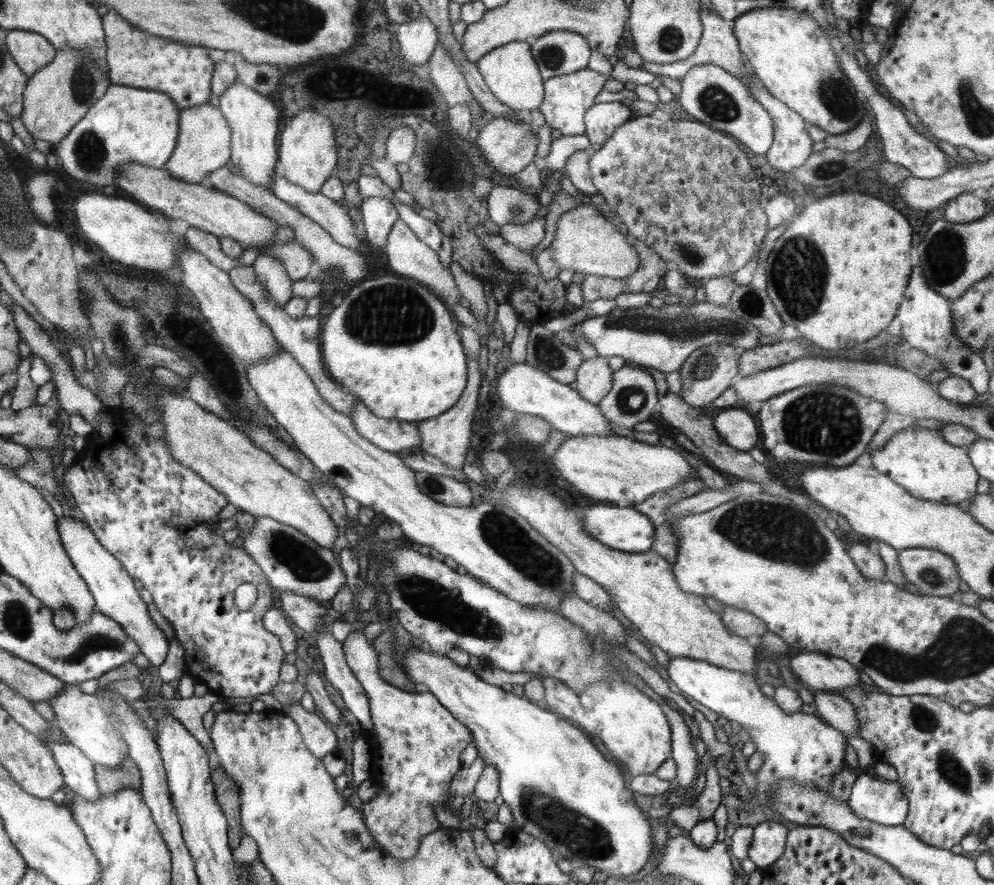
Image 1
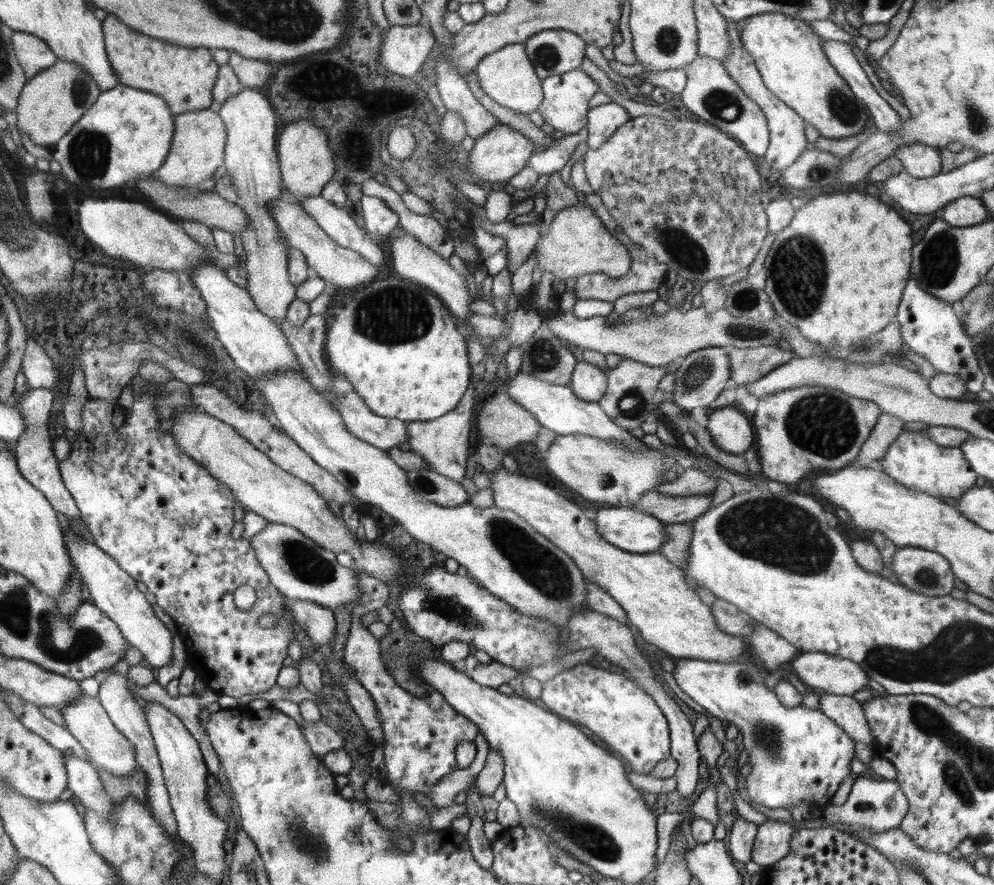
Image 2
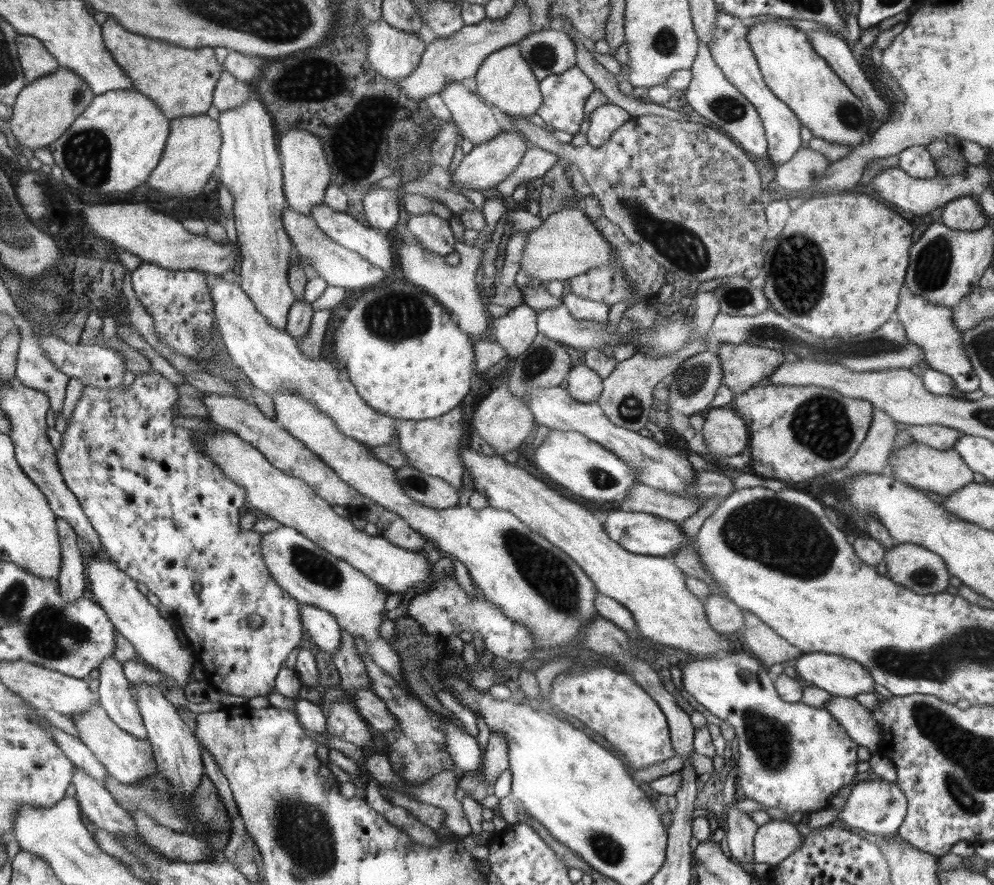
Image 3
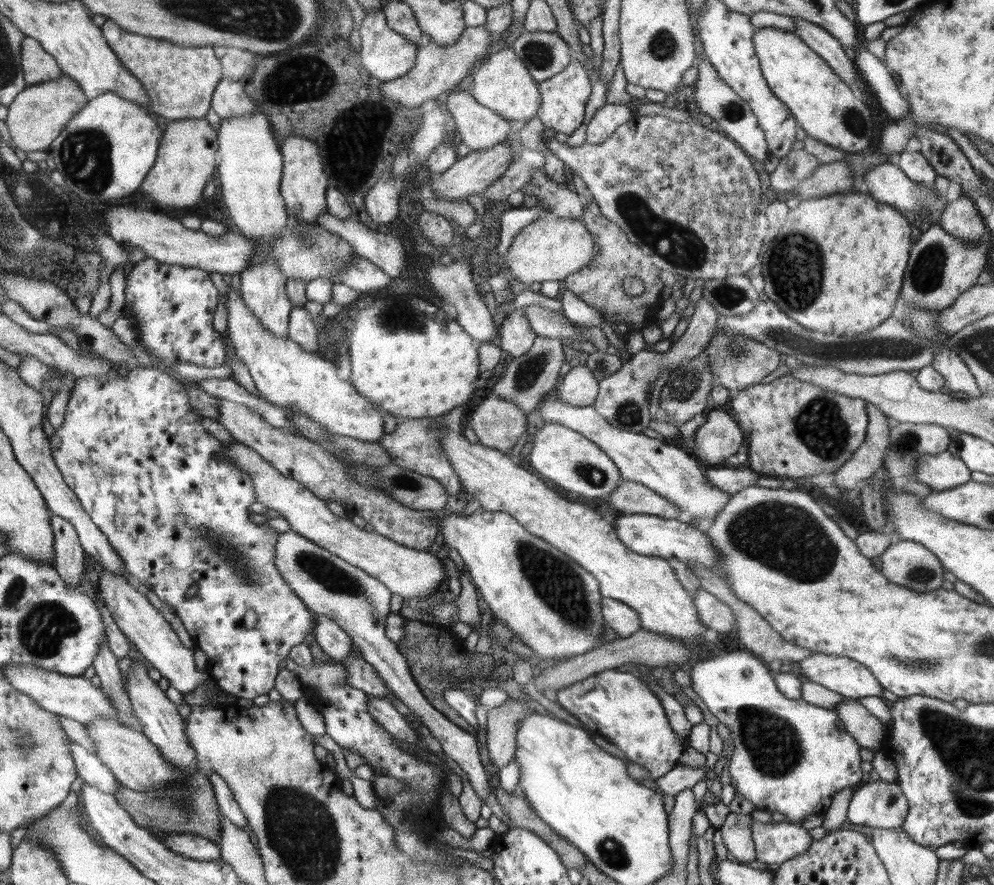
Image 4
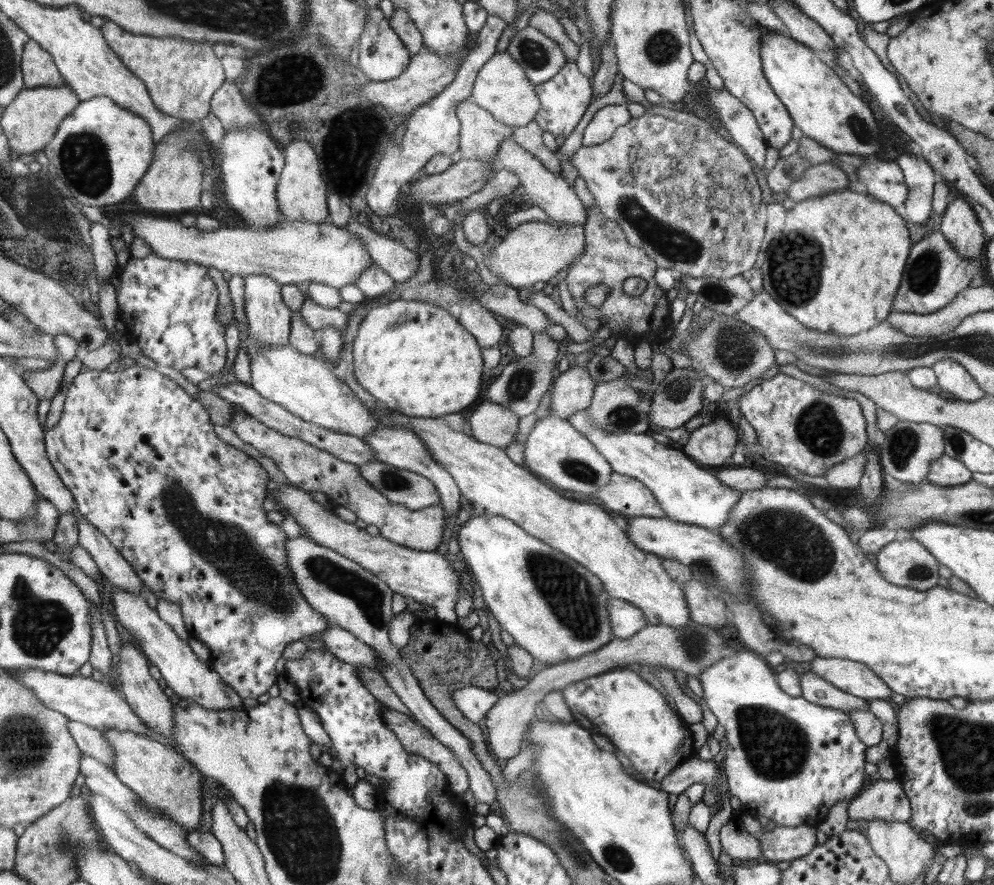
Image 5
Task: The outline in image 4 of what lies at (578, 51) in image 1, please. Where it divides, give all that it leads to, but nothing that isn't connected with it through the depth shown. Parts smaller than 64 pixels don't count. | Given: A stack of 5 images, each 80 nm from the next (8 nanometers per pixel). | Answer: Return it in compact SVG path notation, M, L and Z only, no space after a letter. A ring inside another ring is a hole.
M524 29L511 47L537 83L562 72L572 59L566 41L552 31Z

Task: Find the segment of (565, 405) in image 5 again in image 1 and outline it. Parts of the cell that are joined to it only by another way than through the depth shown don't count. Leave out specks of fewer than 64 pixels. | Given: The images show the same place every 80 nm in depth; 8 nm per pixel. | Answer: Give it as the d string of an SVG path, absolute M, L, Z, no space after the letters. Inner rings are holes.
M588 355L576 374L576 392L588 403L598 405L612 389L612 370L605 357Z

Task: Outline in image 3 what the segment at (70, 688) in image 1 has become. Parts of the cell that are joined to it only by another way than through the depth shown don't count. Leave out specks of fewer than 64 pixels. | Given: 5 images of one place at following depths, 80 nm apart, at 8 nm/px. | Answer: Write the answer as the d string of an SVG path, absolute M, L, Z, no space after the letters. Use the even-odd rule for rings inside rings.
M100 706L87 708L82 714L70 716L75 724L81 741L95 754L95 757L105 766L107 774L113 776L122 784L134 784L137 780L156 775L157 764L153 757L153 748L148 740L140 740L130 732L122 730L107 715Z

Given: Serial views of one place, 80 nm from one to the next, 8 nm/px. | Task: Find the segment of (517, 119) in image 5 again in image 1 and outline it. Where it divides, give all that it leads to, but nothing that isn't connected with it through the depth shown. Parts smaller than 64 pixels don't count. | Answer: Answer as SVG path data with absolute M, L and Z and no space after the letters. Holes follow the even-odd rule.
M530 42L506 43L487 52L477 62L484 82L492 94L504 105L513 110L536 110L542 104L545 88L544 79L534 62Z

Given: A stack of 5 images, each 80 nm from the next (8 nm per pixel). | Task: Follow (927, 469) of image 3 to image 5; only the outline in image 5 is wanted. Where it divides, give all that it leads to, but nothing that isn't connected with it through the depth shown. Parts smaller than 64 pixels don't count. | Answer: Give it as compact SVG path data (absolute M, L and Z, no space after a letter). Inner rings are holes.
M946 453L939 456L938 460L934 460L930 464L930 472L926 476L928 482L938 486L953 487L958 484L972 481L973 473L966 469L966 466L951 458Z

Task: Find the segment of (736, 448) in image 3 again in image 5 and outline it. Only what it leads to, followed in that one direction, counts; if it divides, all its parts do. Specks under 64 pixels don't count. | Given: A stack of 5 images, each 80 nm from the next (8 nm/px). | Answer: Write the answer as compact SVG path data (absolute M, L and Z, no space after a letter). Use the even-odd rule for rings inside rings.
M717 416L710 424L701 425L683 439L682 452L694 463L709 467L725 467L738 442L734 424Z

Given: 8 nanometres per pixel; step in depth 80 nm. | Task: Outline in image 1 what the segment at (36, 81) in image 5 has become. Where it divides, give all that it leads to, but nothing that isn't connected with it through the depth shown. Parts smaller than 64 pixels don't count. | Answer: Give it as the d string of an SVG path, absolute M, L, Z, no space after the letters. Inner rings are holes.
M22 29L9 30L6 44L13 61L28 78L50 64L57 53L53 44L44 36Z

